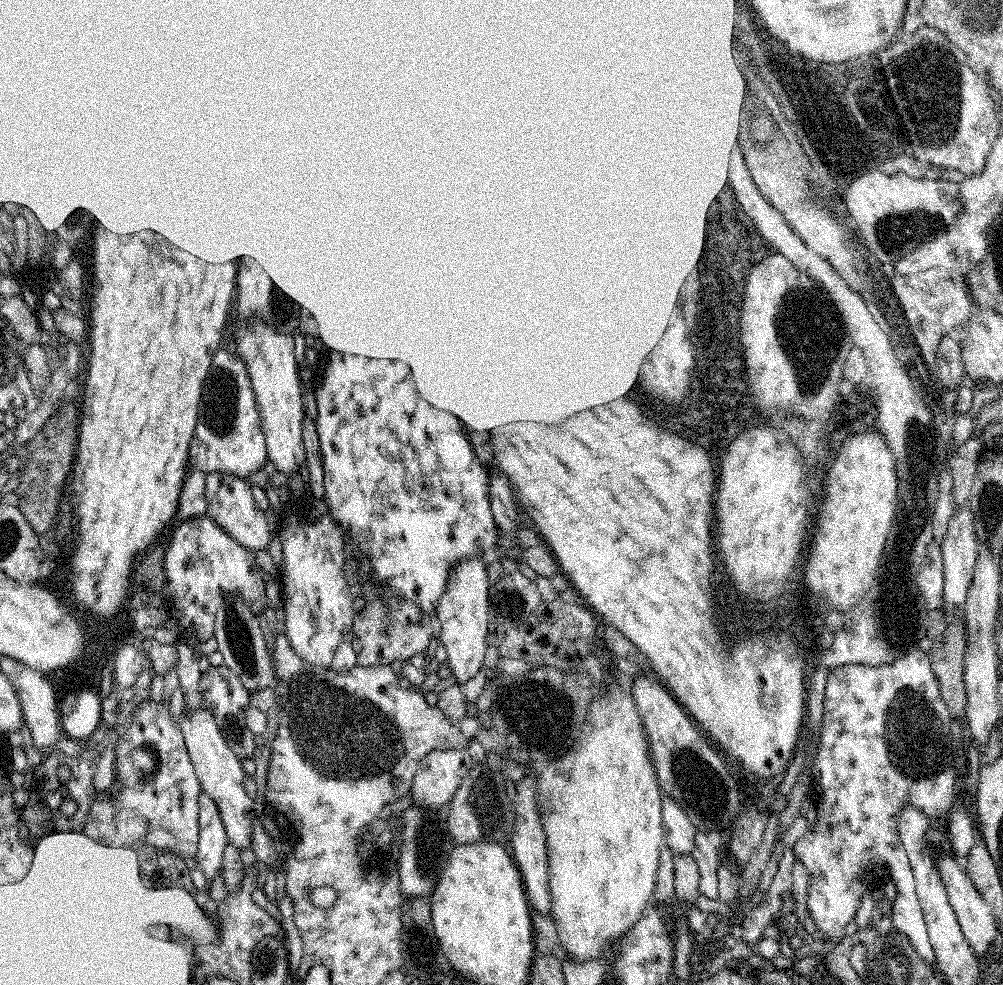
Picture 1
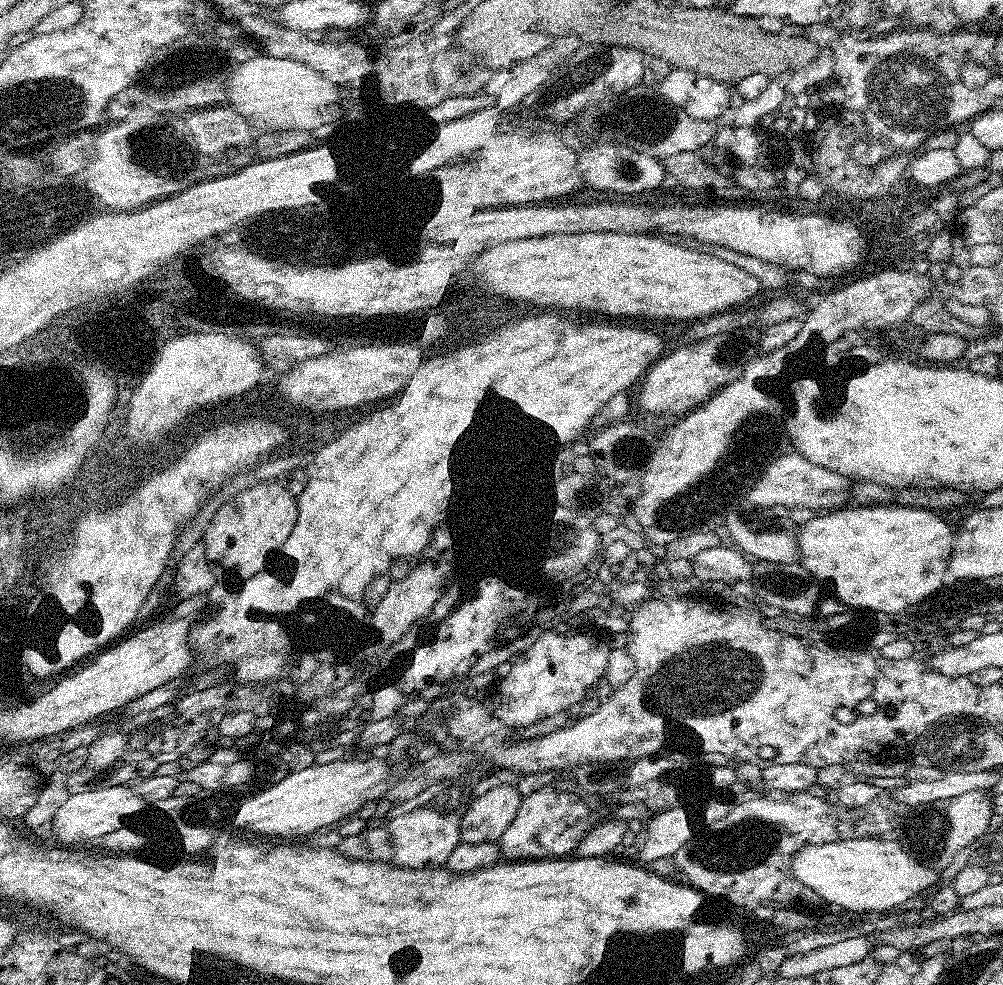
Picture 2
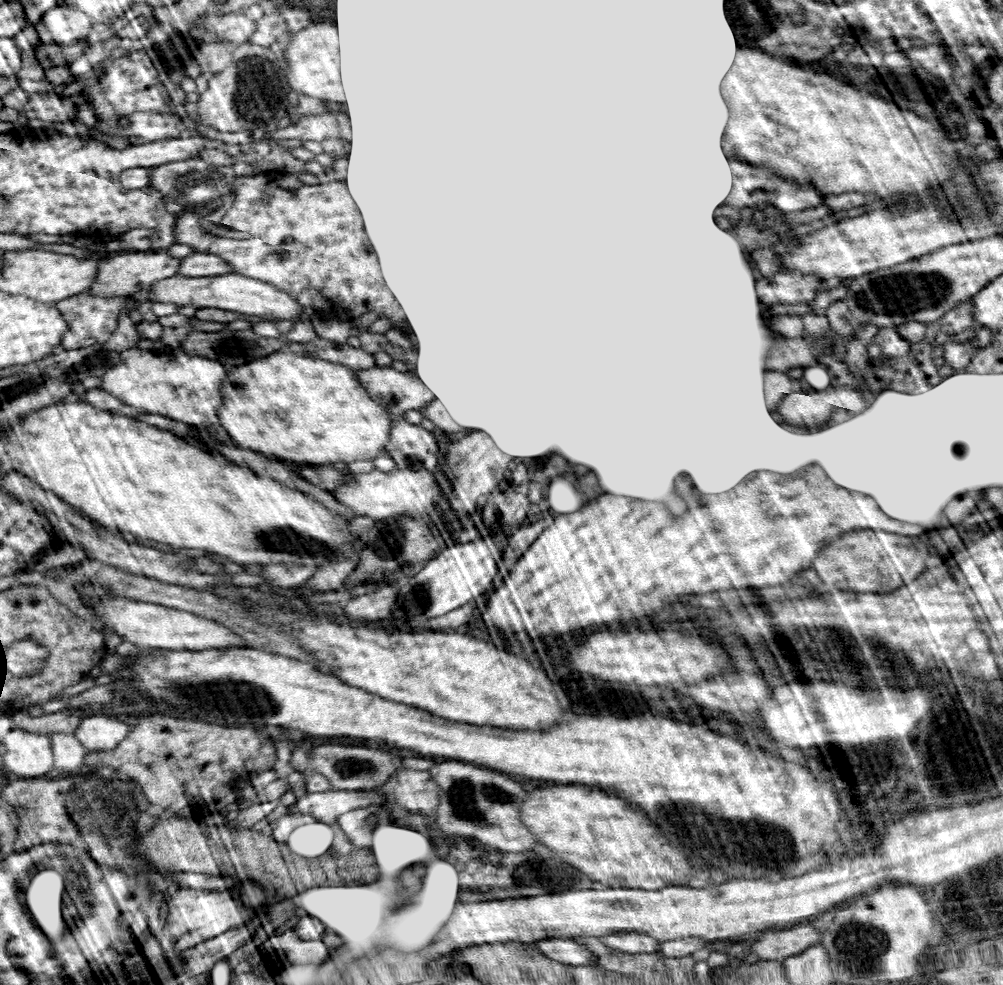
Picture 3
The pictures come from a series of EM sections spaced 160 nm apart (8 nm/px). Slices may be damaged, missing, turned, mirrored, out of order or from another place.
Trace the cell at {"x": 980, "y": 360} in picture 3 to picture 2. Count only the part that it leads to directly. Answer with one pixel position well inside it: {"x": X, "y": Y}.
{"x": 108, "y": 747}

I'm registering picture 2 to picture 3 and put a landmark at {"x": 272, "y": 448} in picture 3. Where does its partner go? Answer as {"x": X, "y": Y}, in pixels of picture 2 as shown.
{"x": 879, "y": 515}

